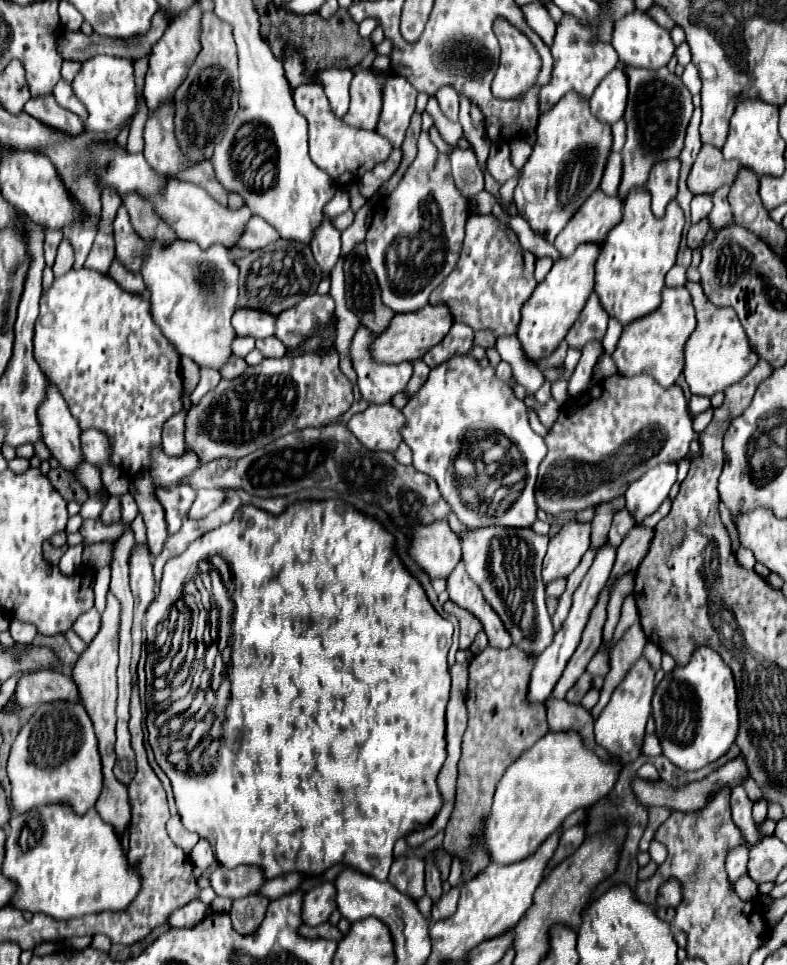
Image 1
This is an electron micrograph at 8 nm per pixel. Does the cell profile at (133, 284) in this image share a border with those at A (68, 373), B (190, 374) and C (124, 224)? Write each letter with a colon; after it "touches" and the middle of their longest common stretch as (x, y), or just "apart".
A: touches (122, 287)
B: apart
C: touches (125, 266)

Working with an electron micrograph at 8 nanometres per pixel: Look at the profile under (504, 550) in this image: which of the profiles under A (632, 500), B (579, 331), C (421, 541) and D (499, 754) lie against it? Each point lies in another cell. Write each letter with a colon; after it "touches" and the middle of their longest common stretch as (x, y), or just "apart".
A: apart
B: apart
C: touches (461, 546)
D: touches (522, 651)

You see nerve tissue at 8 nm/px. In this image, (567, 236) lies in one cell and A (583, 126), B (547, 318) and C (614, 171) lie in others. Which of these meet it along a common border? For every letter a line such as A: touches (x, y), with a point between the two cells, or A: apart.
A: touches (573, 215)
B: touches (578, 246)
C: touches (606, 193)

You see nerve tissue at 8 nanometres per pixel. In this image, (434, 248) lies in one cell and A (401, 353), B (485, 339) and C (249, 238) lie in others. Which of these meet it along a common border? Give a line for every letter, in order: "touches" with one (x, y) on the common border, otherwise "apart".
A: touches (412, 311)
B: apart
C: apart

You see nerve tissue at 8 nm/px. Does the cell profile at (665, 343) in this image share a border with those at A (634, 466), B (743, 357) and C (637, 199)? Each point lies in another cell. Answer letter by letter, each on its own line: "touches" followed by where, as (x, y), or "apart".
A: touches (648, 374)
B: touches (694, 327)
C: touches (649, 312)

